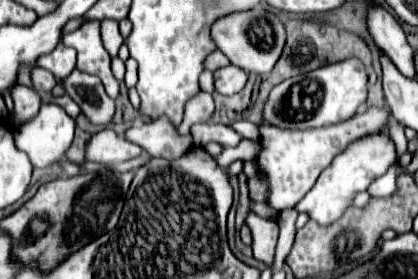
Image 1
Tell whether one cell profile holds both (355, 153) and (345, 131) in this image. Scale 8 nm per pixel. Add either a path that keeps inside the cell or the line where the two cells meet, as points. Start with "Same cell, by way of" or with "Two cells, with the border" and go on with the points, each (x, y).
Two cells, with the border (313, 188), (320, 174), (330, 166), (332, 160), (338, 154), (346, 150), (348, 144), (351, 144), (354, 140), (363, 139), (364, 136), (387, 131)

